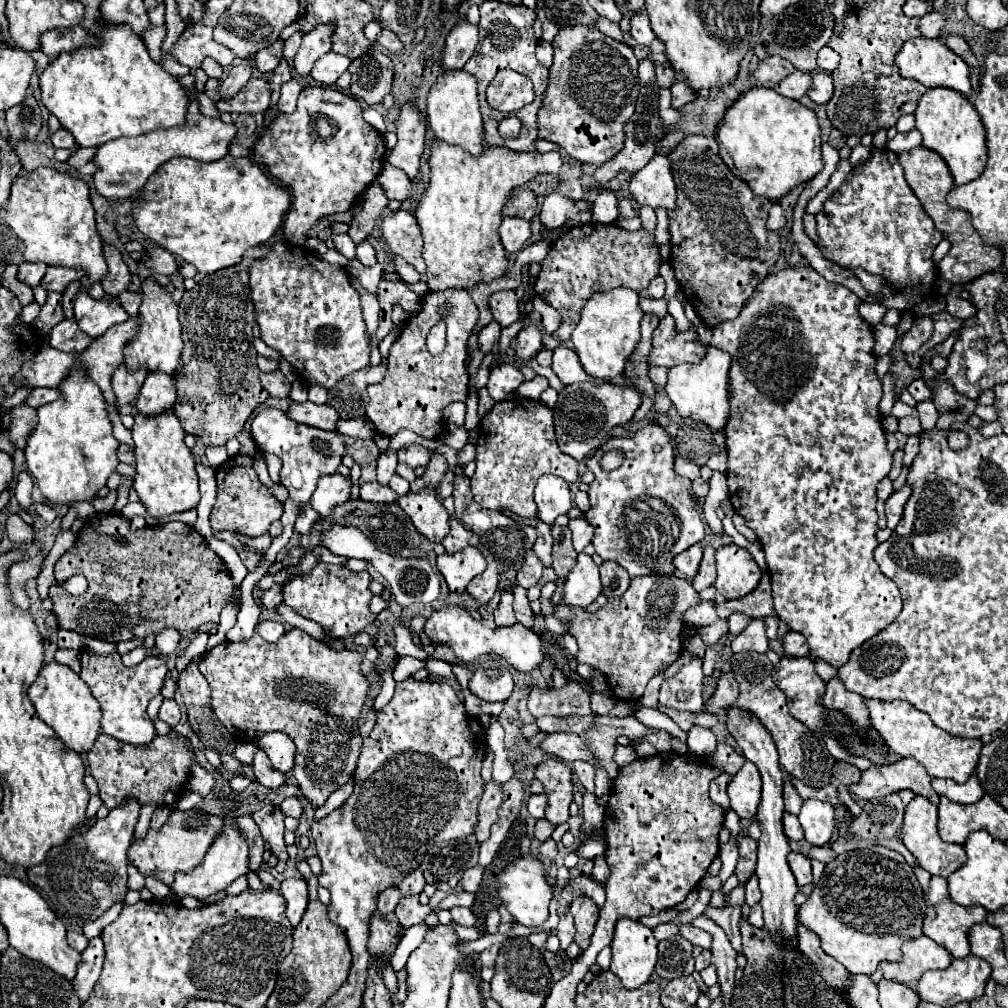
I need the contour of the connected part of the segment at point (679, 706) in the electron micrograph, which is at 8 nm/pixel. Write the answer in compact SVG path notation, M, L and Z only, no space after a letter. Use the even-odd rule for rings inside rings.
M694 658L674 678L666 680L660 688L660 704L664 708L696 712L702 710L702 658Z

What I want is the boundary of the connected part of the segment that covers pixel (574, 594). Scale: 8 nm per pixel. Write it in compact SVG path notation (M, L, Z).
M580 552L578 562L572 568L572 572L566 578L566 588L564 588L564 600L570 606L590 606L602 592L602 582L598 574L598 566L594 560Z

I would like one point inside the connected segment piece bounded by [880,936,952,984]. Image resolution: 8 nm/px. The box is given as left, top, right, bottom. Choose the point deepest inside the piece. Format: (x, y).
(921, 954)

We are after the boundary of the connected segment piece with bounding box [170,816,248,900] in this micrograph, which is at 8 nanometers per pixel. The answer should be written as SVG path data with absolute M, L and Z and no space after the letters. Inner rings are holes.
M224 816L224 822L226 822L224 836L220 836L220 840L216 840L216 844L212 844L212 848L208 850L208 856L204 858L204 864L200 864L200 868L196 868L196 872L176 874L176 880L170 886L172 894L178 894L178 896L188 894L198 900L206 900L218 892L224 892L238 876L248 872L248 846L244 844L244 838L240 836L240 830L238 830L234 818Z

